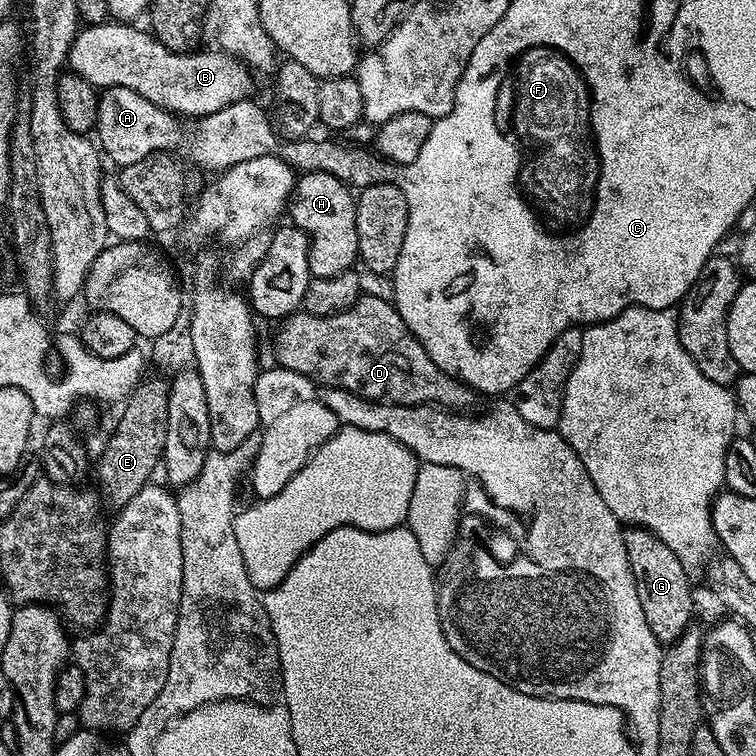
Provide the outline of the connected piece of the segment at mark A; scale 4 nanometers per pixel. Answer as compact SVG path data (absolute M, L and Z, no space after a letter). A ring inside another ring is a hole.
M114 86L113 88L105 88L103 91L99 93L100 101L98 102L98 118L96 119L96 135L98 134L98 144L103 152L103 155L108 159L108 157L116 163L117 167L124 167L126 165L130 165L133 162L140 162L142 158L148 156L150 153L154 153L156 151L166 151L170 154L176 155L181 159L186 160L188 158L190 161L194 162L196 165L206 168L208 170L214 170L213 172L221 172L228 169L232 165L236 165L238 162L246 162L250 161L252 158L256 157L264 157L264 156L279 156L283 161L286 161L287 164L291 165L297 171L301 173L305 172L328 172L334 174L340 181L347 184L349 187L352 187L356 190L362 190L368 185L377 184L377 183L393 183L398 176L397 167L391 161L387 161L383 158L379 158L375 153L369 152L366 150L362 150L360 148L352 148L350 146L344 146L342 144L334 144L330 140L314 140L312 136L305 136L300 139L287 139L284 143L279 138L277 131L275 130L274 124L272 128L272 124L268 121L268 116L263 112L262 109L259 108L258 105L255 104L255 99L249 98L246 100L239 100L238 102L234 102L230 106L226 106L222 110L218 110L217 112L212 112L209 116L201 116L195 122L180 122L184 124L176 124L177 117L173 115L171 112L167 112L165 108L160 108L154 102L150 102L146 98L142 98L142 94L138 94L134 90L130 90L126 86Z

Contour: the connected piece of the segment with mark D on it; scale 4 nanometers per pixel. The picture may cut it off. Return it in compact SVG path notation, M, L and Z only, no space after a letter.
M361 295L352 307L333 316L315 316L297 310L291 316L283 317L280 326L276 332L275 363L281 368L308 377L325 389L341 388L365 396L368 400L383 400L389 404L431 404L444 410L468 410L478 400L477 393L468 385L461 384L459 380L446 374L446 370L434 366L434 358L430 358L422 342L414 338L391 300Z

